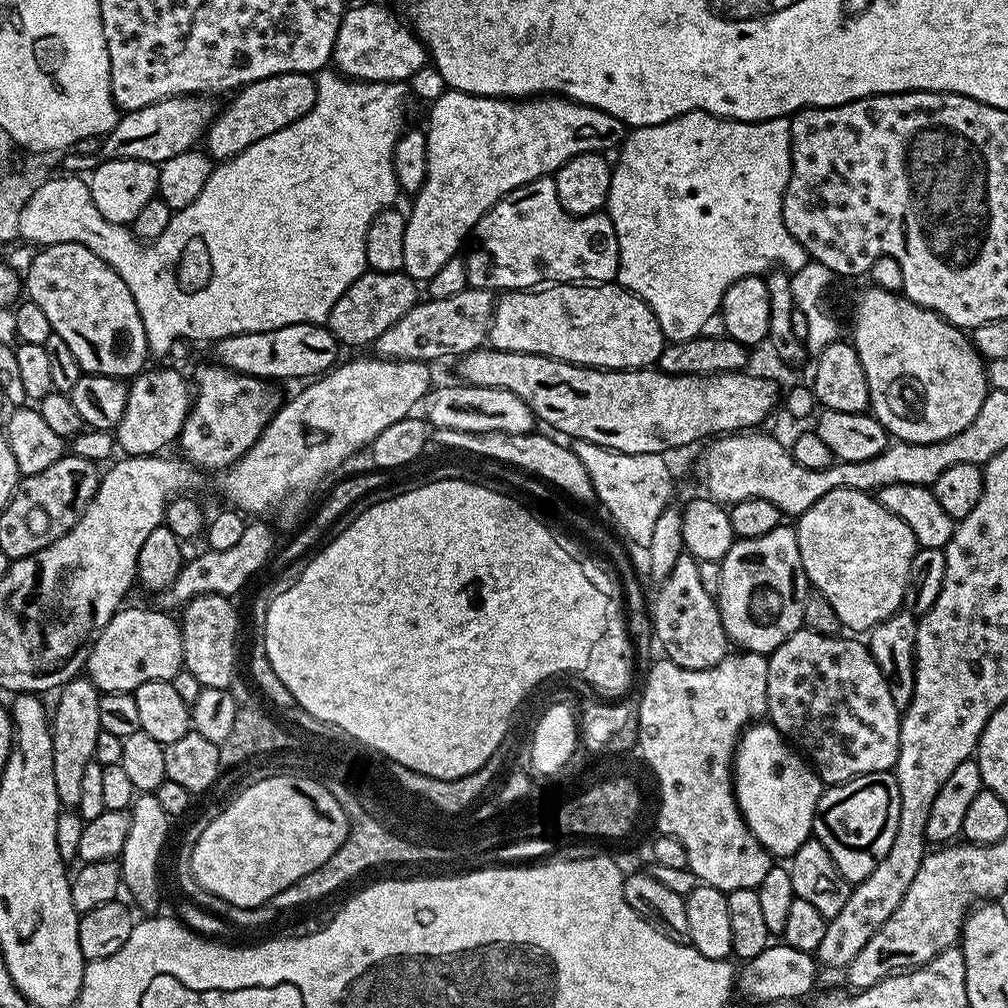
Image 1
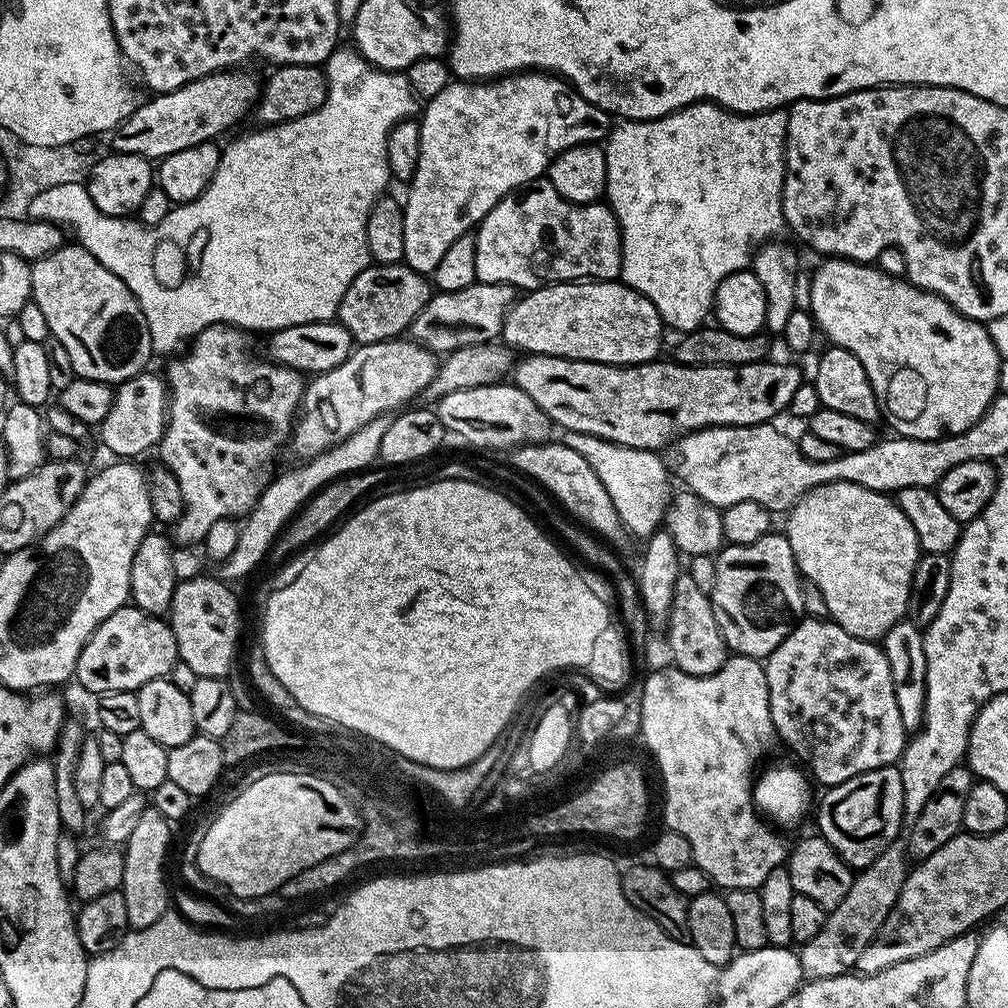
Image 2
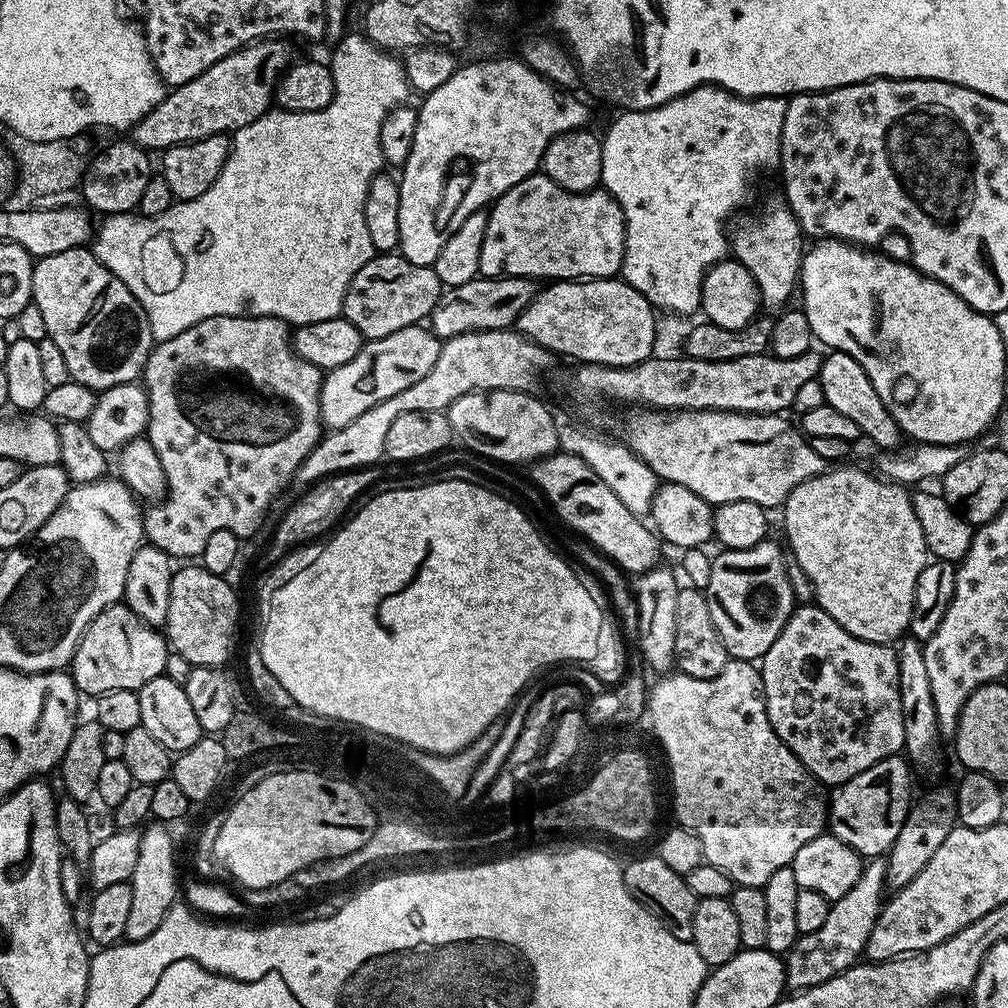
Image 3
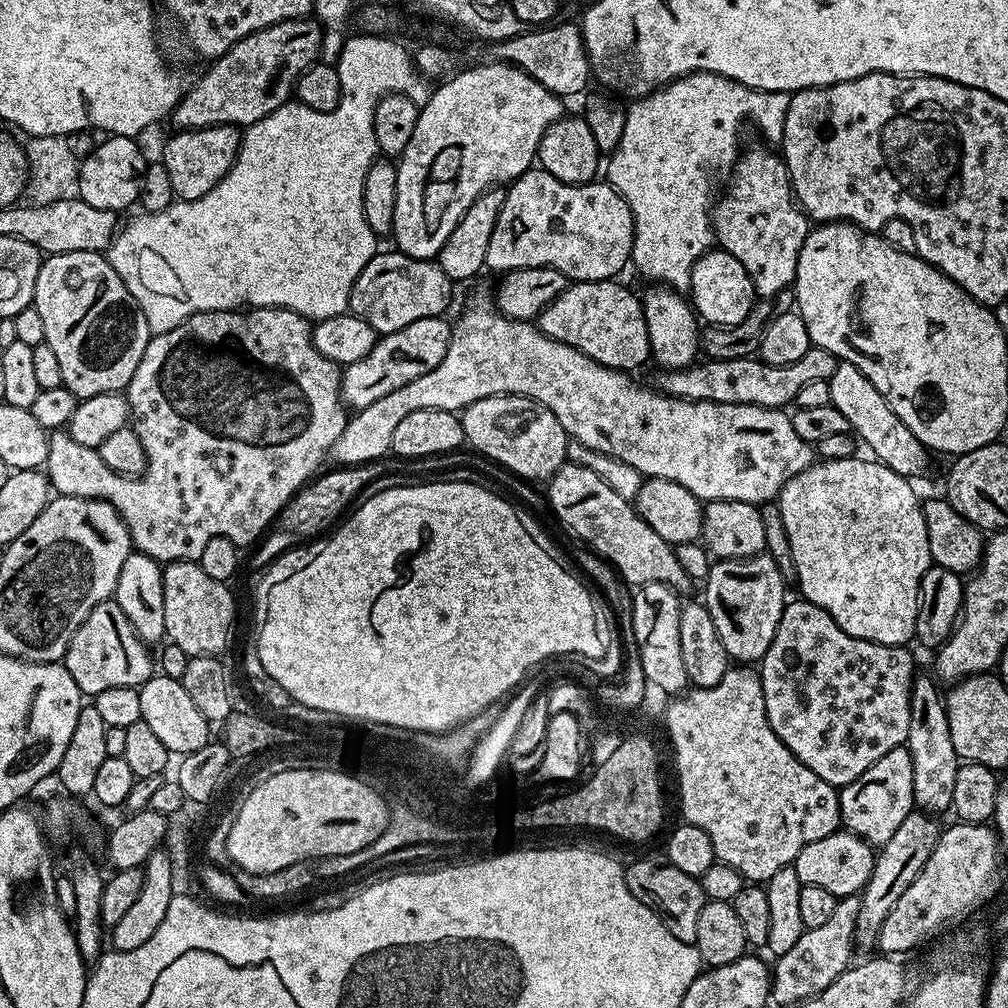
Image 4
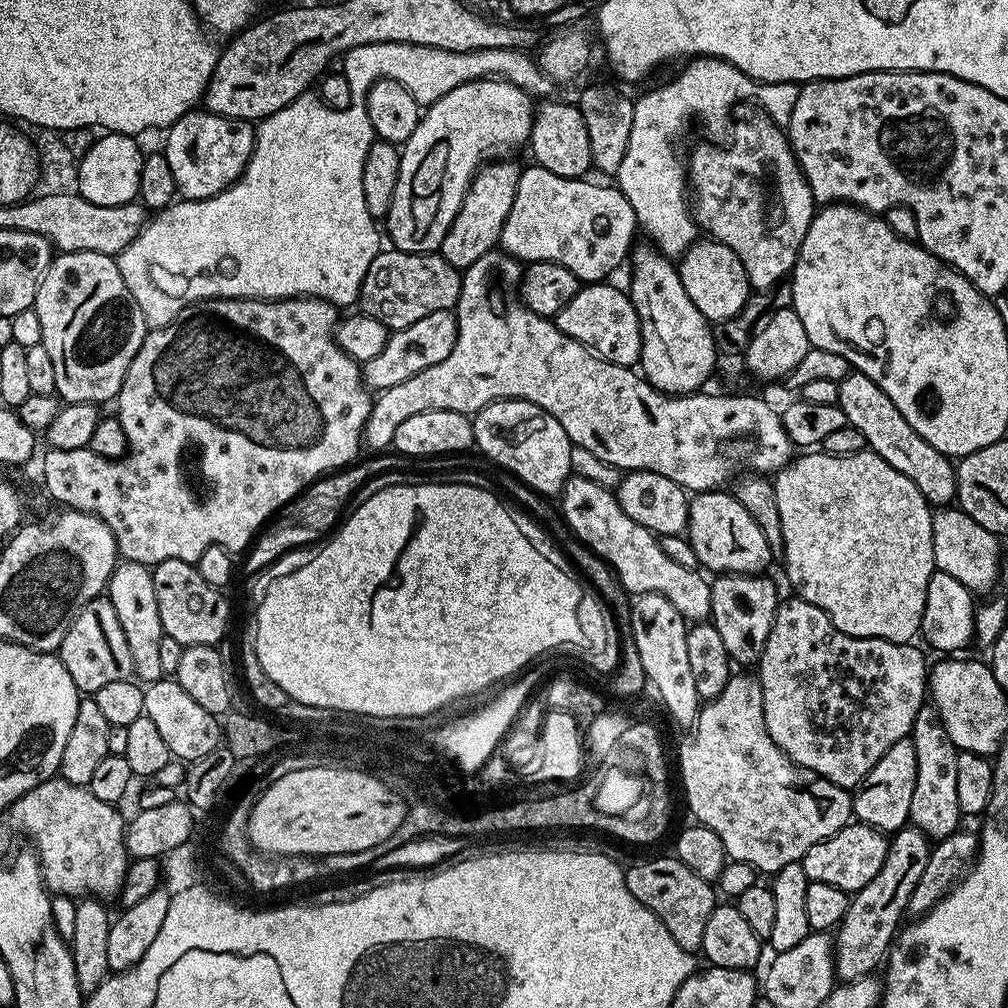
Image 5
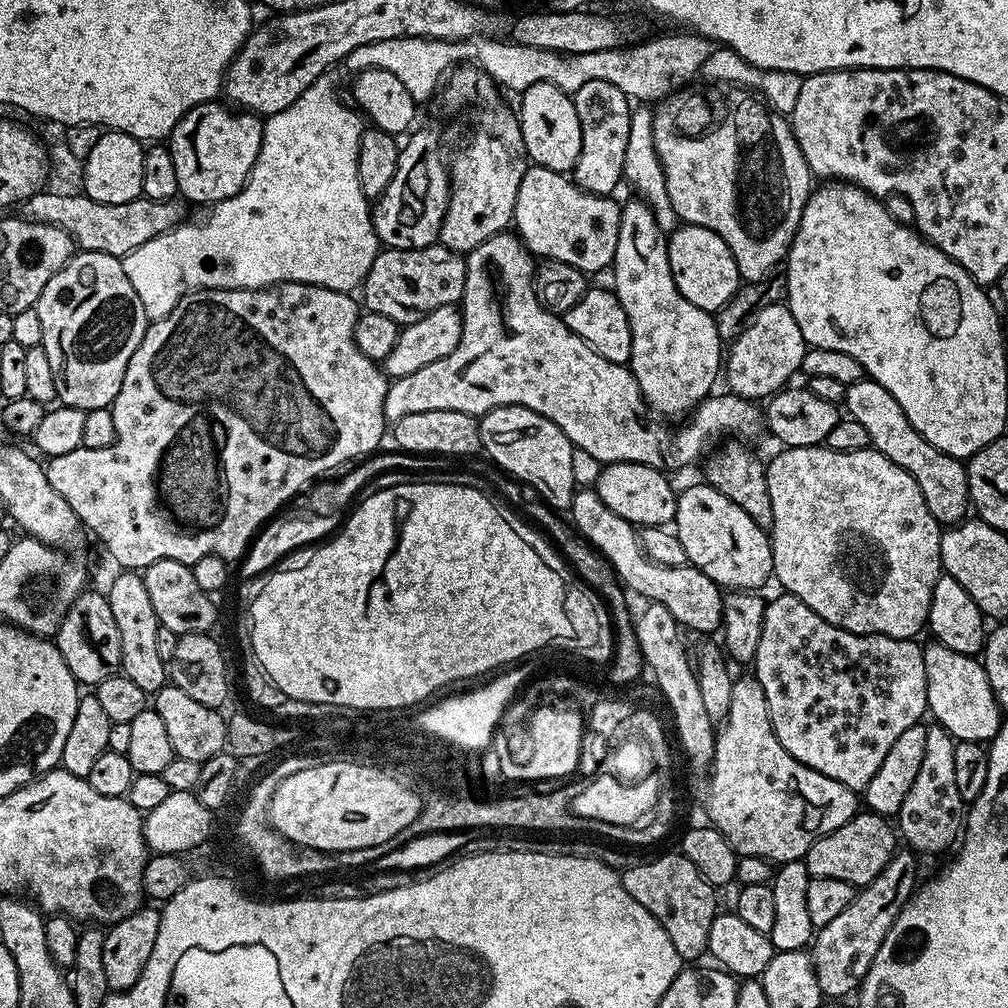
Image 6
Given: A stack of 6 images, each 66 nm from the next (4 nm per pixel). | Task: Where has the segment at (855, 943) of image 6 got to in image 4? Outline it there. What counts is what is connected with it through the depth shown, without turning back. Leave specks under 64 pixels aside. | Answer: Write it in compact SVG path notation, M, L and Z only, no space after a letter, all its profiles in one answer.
M919 810L906 814L902 826L894 830L890 842L879 845L876 852L876 865L864 887L860 897L860 913L856 923L855 947L873 948L878 945L878 934L882 930L882 922L886 922L886 914L893 910L895 902L905 893L906 888L919 876L923 864L930 858L935 844L939 840L942 824L939 824L935 815Z

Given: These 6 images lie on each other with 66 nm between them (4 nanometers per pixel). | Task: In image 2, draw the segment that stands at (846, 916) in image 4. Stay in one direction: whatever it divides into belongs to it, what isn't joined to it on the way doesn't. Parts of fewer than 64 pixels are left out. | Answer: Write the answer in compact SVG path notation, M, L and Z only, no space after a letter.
M897 838L870 866L866 866L853 879L850 894L838 902L838 906L828 912L822 930L810 942L799 945L802 970L808 980L821 980L843 976L845 972L853 971L866 946L876 937L876 931L886 922L895 903L898 902L899 892L903 888L910 871L910 853L903 839Z

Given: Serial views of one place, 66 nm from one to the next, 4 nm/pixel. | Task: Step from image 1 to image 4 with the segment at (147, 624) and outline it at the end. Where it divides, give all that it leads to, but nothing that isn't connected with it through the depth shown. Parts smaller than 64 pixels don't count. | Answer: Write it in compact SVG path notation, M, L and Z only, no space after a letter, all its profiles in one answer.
M110 599L94 606L86 622L78 626L62 663L70 678L74 678L80 693L95 698L102 690L110 690L114 686L134 688L145 684L154 674L154 656L147 651L151 652L138 638L134 626L130 626L126 614L122 614L122 606L118 606L115 599Z

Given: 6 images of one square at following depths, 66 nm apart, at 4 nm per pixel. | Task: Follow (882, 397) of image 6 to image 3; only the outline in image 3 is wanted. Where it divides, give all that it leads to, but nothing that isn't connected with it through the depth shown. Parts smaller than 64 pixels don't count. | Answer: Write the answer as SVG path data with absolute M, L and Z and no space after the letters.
M829 351L827 355L820 361L818 377L822 382L824 403L834 406L834 410L839 410L846 418L852 419L858 426L861 437L865 441L873 440L877 449L899 449L902 444L900 423L892 417L882 398L878 398L878 390L874 390L874 382L870 382L866 370L862 370L862 366L858 366L858 362L854 362L854 358L845 352Z

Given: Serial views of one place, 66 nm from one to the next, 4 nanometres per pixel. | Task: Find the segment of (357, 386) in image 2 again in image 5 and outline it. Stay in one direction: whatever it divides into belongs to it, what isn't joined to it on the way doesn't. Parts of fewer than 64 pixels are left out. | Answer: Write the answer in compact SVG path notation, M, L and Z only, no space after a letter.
M434 310L434 314L418 318L418 322L410 326L395 329L389 335L386 346L382 346L382 351L362 365L365 385L372 390L383 390L398 386L398 382L406 382L406 378L414 378L414 374L430 366L438 366L438 362L442 362L442 358L446 358L446 354L454 350L457 334L456 313L452 310Z

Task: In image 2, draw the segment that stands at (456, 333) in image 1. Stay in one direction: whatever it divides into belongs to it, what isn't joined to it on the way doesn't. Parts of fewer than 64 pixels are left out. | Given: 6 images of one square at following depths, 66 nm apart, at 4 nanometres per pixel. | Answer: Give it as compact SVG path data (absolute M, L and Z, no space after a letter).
M474 283L466 290L436 292L422 306L410 329L411 339L437 354L457 352L475 344L495 341L503 333L506 314L518 299L518 289L512 284Z

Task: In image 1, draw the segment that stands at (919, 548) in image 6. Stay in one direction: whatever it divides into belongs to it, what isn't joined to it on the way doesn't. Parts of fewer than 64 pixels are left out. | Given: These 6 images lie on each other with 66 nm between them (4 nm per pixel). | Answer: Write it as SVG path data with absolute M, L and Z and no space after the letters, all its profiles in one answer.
M839 488L830 490L830 494L822 494L810 510L806 510L795 521L798 551L804 567L805 578L815 591L830 602L841 625L852 634L867 634L874 626L886 622L895 612L904 608L906 594L906 578L910 574L910 562L914 562L914 554L918 547L914 538L914 530L902 522L886 506L882 506L873 493L862 490Z

